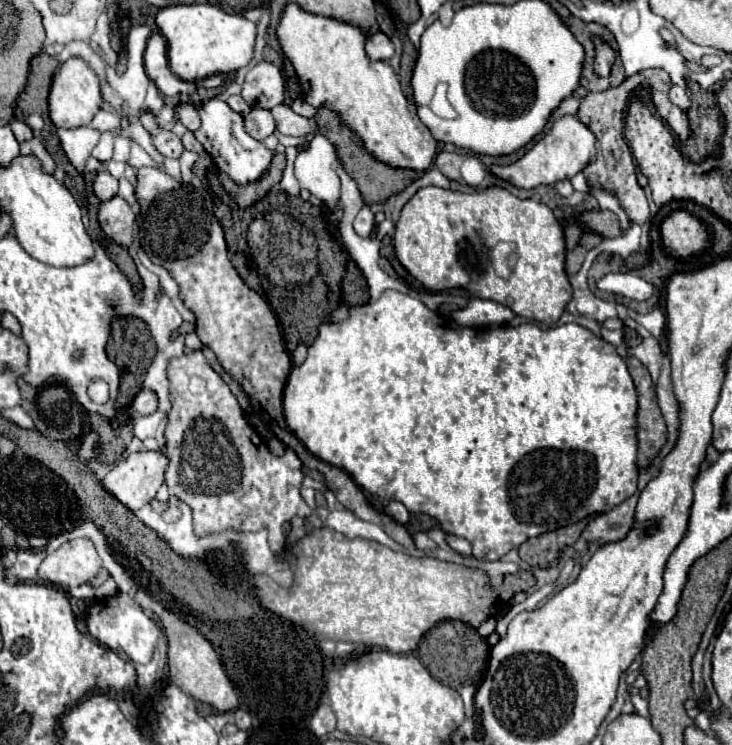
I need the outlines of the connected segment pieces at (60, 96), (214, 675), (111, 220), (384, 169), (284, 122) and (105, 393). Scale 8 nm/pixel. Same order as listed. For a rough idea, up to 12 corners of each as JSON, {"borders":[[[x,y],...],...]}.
{"borders":[[[72,58],[50,90],[56,128],[88,126],[102,104],[100,80]],[[146,592],[144,610],[168,638],[170,682],[220,712],[236,688],[212,644]],[[120,196],[98,208],[100,228],[130,248],[134,212]],[[320,108],[318,134],[330,138],[368,204],[386,202],[422,176],[374,160],[338,116]],[[280,104],[270,112],[276,130],[286,136],[314,132],[312,120]],[[92,380],[88,398],[96,404],[106,404],[110,388],[104,380]]]}

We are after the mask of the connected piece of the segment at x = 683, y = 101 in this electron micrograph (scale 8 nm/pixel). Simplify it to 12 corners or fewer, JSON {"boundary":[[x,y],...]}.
{"boundary":[[682,86],[670,88],[670,100],[682,110],[690,108],[690,98]]}

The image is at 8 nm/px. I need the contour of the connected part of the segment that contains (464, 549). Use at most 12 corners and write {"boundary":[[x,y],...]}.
{"boundary":[[446,536],[456,552],[470,556],[472,546],[458,536]]}

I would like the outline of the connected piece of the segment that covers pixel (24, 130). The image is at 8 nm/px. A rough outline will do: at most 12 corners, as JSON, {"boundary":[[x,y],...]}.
{"boundary":[[12,120],[10,128],[18,142],[32,138],[32,130],[22,120]]}

